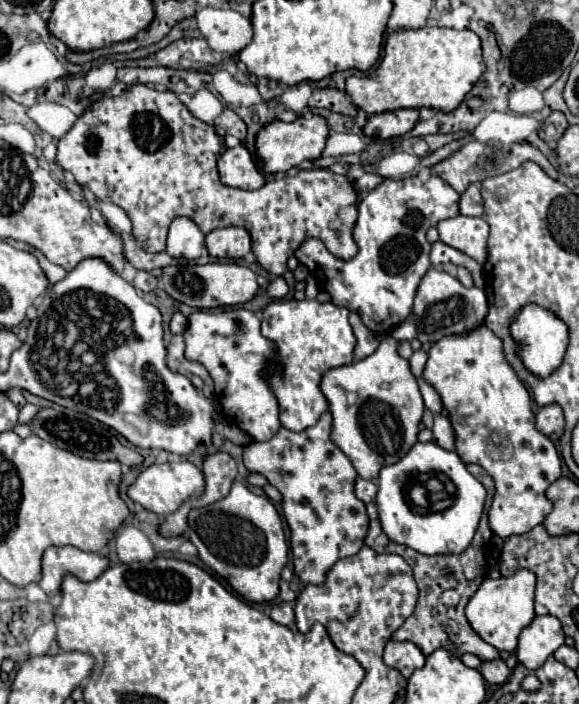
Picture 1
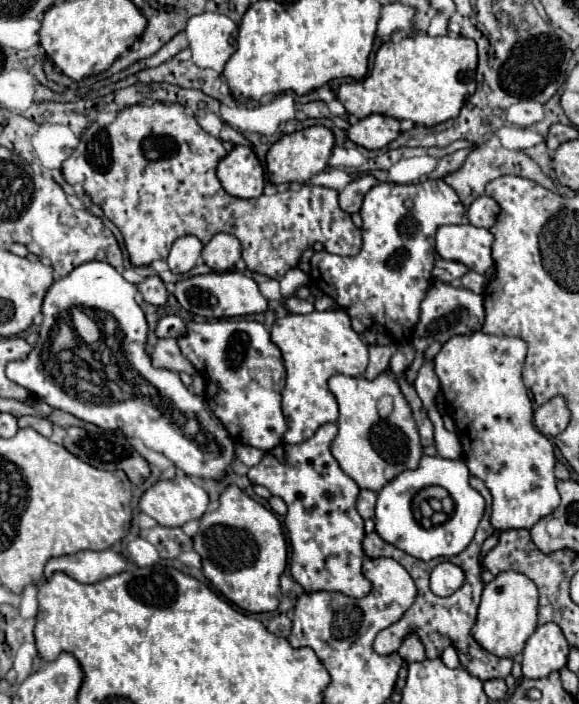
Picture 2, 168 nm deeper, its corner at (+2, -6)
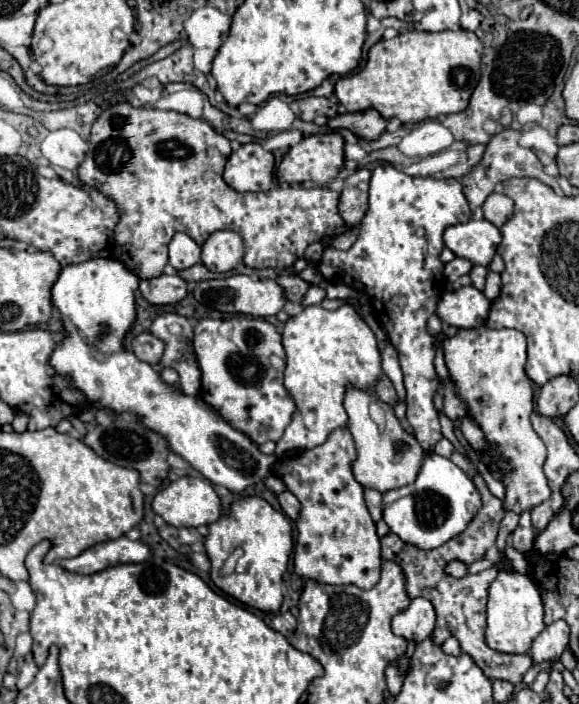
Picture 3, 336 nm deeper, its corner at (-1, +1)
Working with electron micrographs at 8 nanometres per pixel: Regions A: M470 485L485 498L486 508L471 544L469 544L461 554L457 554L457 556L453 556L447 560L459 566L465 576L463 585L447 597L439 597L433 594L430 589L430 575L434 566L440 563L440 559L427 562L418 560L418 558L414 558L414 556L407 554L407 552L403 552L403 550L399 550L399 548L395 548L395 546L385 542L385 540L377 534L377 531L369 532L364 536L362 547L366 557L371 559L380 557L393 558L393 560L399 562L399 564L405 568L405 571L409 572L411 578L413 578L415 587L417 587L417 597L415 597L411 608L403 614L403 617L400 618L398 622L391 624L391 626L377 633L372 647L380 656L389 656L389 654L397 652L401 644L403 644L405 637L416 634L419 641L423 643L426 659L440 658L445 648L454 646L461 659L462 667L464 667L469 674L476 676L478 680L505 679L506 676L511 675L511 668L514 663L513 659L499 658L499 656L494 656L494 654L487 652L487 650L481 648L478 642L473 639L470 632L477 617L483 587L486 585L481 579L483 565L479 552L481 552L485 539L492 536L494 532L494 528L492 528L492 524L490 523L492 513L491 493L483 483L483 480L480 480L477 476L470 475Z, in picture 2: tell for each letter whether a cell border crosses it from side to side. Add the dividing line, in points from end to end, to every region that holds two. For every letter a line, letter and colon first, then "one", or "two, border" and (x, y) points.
A: one

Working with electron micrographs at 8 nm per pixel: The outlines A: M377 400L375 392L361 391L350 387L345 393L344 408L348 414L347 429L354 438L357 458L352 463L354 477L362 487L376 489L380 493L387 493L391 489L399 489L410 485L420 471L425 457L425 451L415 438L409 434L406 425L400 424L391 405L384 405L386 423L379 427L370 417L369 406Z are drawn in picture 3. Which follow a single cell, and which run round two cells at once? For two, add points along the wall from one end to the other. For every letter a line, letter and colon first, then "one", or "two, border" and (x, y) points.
A: one

